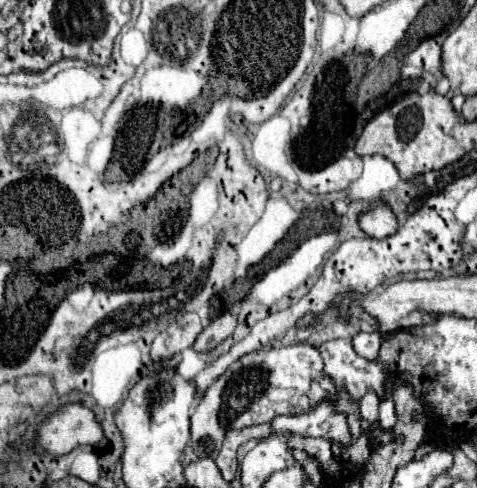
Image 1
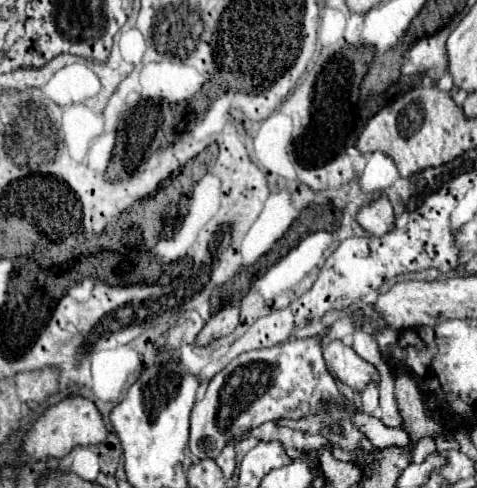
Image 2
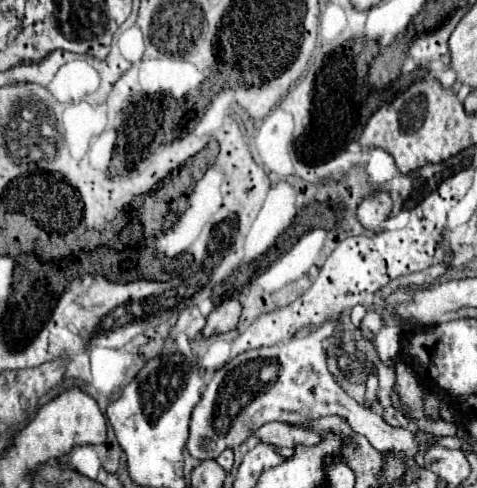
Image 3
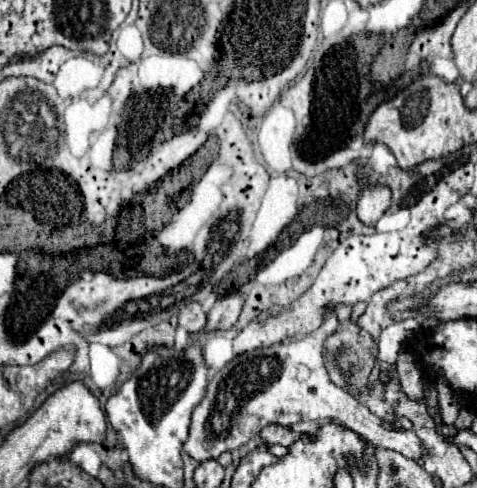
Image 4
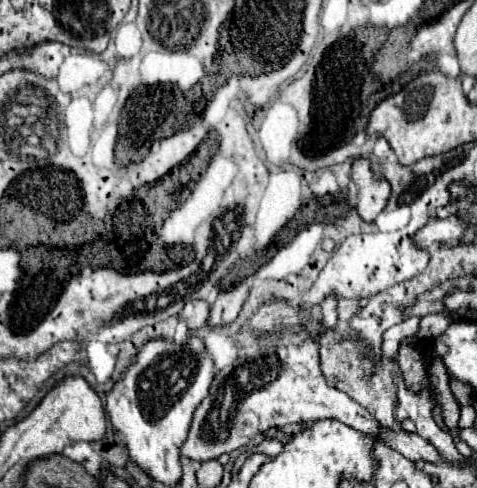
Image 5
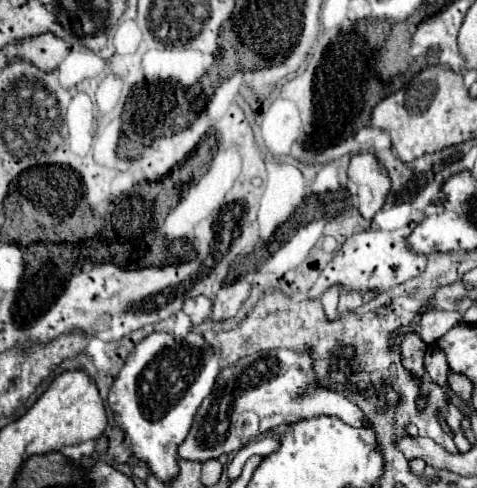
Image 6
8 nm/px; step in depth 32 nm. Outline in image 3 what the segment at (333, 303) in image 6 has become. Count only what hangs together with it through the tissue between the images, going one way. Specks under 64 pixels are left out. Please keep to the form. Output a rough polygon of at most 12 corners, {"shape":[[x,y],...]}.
{"shape":[[324,340],[244,352],[192,410],[190,454],[218,458],[272,420],[328,414],[376,450],[414,458],[412,430],[388,426],[334,382]]}

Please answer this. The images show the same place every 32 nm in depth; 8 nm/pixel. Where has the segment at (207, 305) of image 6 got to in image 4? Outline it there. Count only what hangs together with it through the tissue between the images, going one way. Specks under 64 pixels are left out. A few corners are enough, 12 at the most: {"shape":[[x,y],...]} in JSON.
{"shape":[[190,302],[180,310],[178,324],[190,336],[206,324],[200,304]]}

